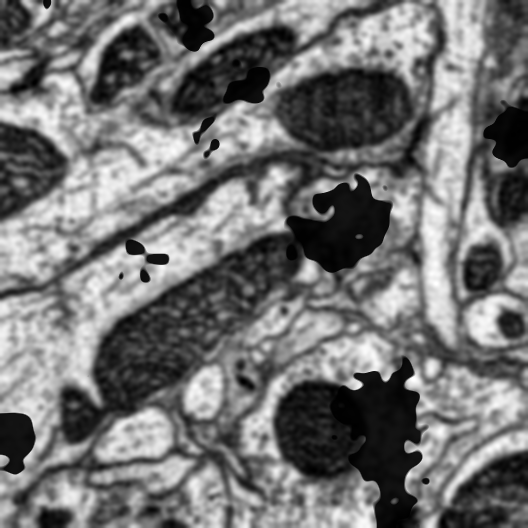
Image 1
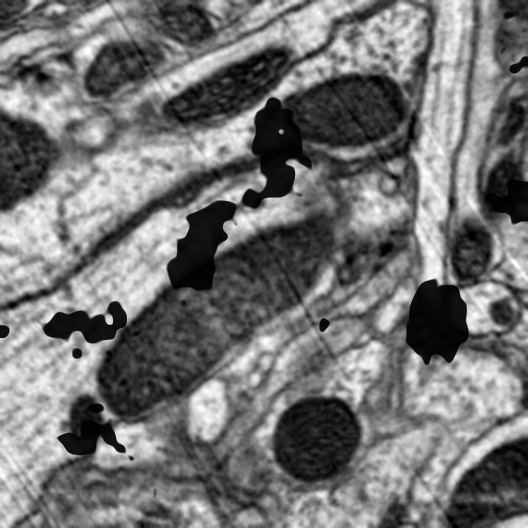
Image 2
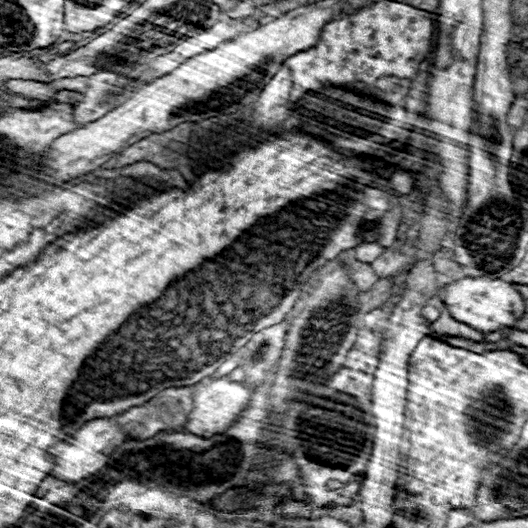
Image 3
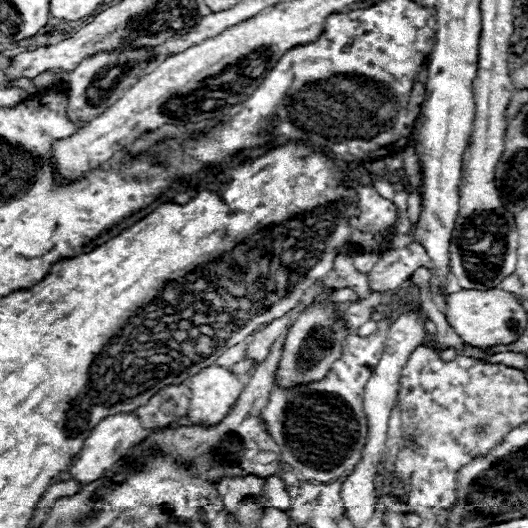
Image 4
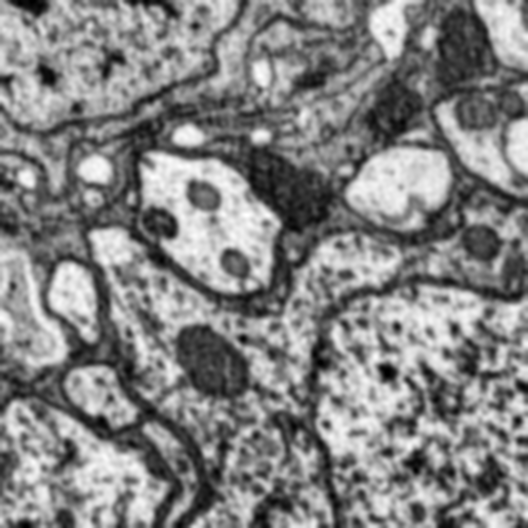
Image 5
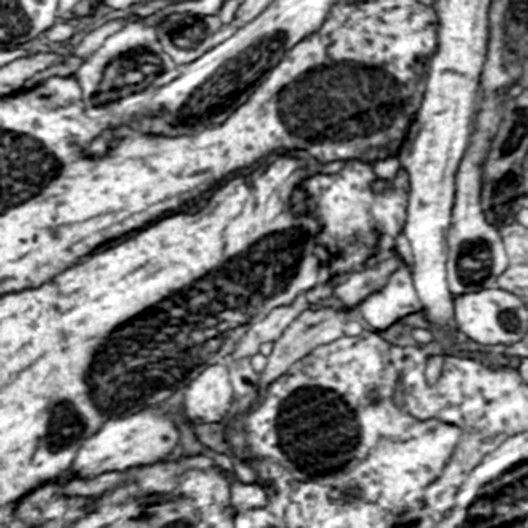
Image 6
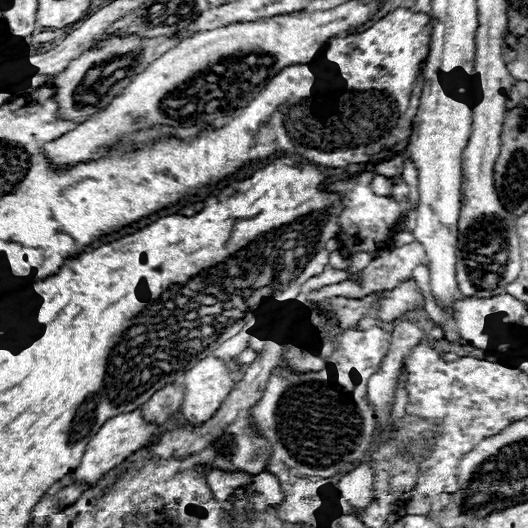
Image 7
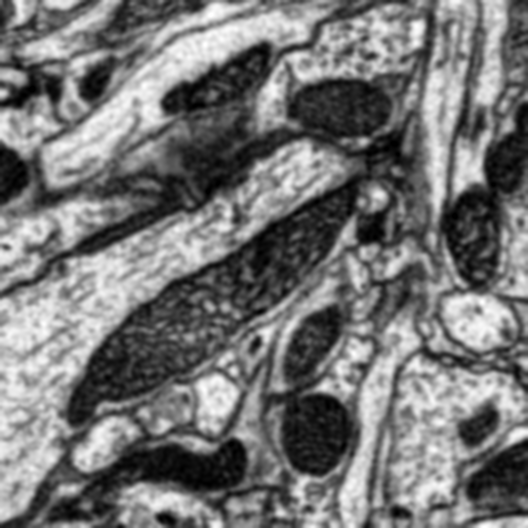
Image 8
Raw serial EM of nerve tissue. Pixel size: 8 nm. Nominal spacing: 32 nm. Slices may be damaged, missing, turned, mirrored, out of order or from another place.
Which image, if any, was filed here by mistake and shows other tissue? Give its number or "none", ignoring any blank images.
5

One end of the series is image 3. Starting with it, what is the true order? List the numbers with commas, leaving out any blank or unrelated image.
3, 8, 4, 7, 2, 6, 1

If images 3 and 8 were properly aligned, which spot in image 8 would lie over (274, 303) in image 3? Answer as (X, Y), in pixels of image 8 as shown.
(271, 302)

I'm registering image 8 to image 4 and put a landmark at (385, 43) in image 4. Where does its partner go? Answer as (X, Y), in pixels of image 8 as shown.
(378, 49)

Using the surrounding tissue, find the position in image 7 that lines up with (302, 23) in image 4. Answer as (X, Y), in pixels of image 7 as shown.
(299, 42)

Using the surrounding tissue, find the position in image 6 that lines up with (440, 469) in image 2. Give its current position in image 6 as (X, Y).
(455, 479)

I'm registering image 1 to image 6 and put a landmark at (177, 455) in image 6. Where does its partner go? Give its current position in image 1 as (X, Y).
(174, 453)

